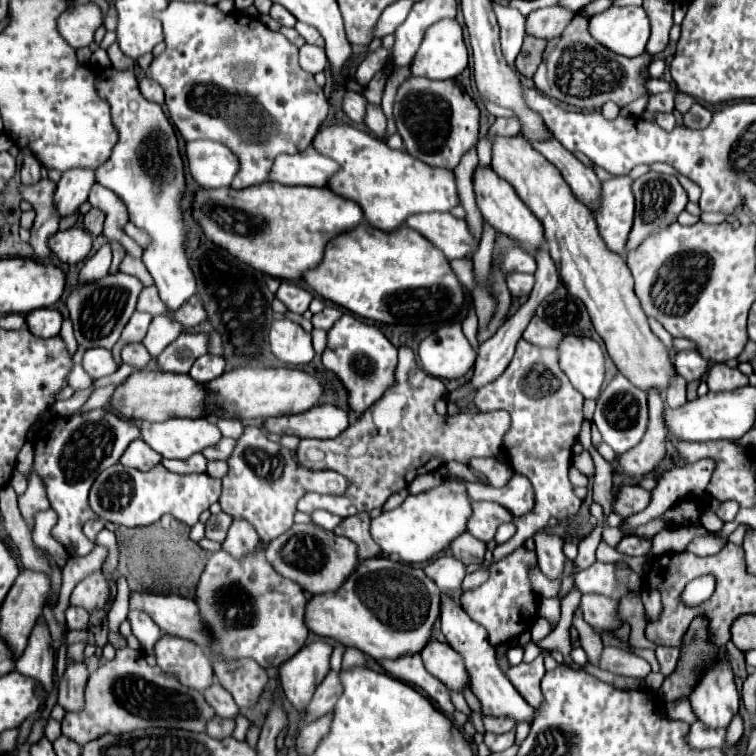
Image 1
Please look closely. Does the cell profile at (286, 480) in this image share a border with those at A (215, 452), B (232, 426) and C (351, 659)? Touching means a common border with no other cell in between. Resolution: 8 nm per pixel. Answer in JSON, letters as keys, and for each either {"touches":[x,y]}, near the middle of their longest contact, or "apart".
{"A":{"touches":[232,451]},"B":{"touches":[242,433]},"C":"apart"}

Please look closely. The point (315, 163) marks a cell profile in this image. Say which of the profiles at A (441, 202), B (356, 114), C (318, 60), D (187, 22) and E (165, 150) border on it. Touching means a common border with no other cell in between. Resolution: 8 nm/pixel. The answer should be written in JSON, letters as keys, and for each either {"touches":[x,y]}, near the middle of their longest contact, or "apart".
{"A":{"touches":[331,159]},"B":"apart","C":"apart","D":{"touches":[285,153]},"E":"apart"}

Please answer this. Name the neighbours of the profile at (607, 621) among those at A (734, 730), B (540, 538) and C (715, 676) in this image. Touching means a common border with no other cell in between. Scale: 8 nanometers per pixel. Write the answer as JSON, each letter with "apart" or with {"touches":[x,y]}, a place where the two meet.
{"A":"apart","B":"apart","C":"apart"}

